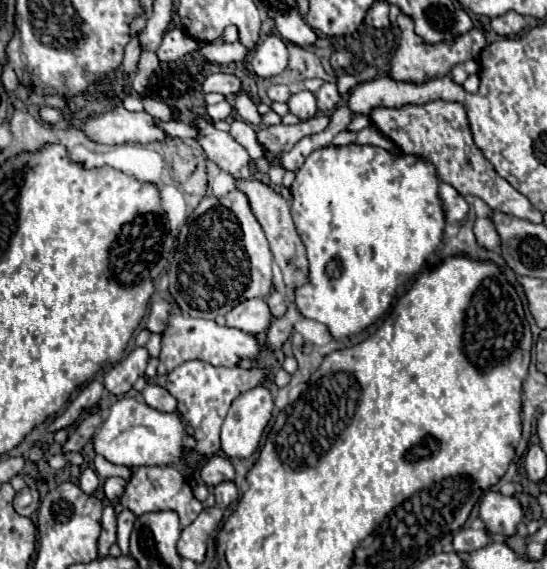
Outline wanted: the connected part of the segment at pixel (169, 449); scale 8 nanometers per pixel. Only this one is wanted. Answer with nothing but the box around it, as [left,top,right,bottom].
[92,397,186,469]

